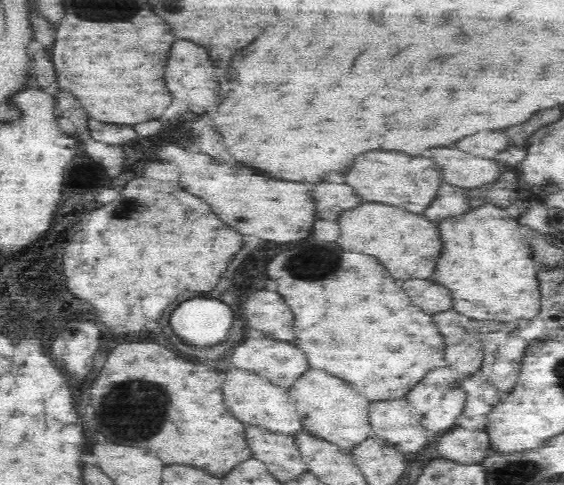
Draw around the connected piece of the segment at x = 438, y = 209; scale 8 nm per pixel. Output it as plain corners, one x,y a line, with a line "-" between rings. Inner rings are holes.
442,182
439,185
438,195
434,201
424,209
424,216
430,221
438,221
446,216
455,216
470,209
468,204
470,194
466,188

